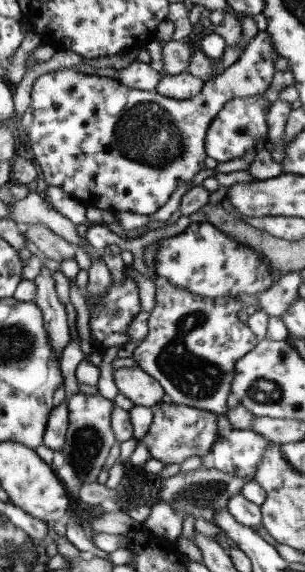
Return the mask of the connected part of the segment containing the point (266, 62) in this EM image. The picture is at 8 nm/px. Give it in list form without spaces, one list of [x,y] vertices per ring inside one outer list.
[[[264,30],[259,31],[248,40],[238,60],[220,75],[204,81],[202,91],[187,100],[162,97],[155,90],[130,89],[120,85],[116,79],[82,73],[74,66],[60,67],[36,76],[30,92],[32,120],[27,136],[44,183],[60,188],[85,208],[93,207],[111,213],[130,211],[146,216],[155,213],[178,186],[190,182],[203,168],[206,159],[204,137],[216,112],[234,96],[262,94],[276,71],[276,57],[278,52],[270,36]]]

